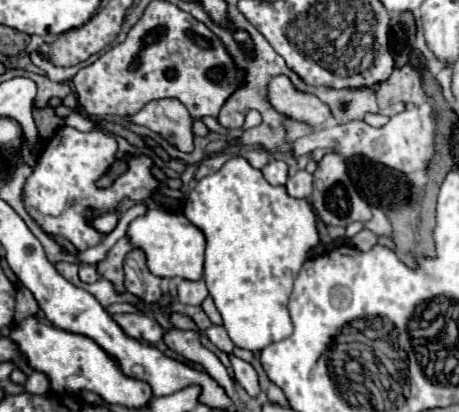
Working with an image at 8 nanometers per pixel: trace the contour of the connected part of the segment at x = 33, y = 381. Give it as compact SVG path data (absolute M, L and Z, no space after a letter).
M34 371L34 373L28 377L24 389L26 389L28 393L32 393L32 395L44 395L44 393L50 389L50 379L48 379L48 375L44 375L44 373L40 373L40 371Z

